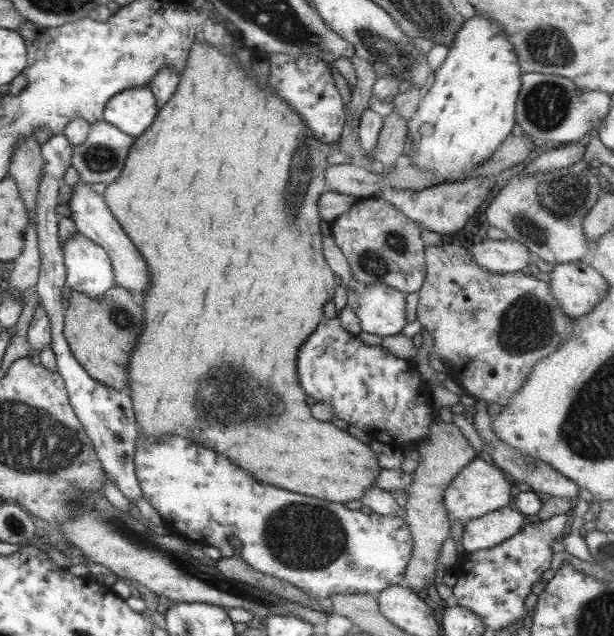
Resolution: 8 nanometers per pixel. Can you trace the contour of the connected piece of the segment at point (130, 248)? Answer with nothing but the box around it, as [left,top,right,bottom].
[67,181,149,295]

